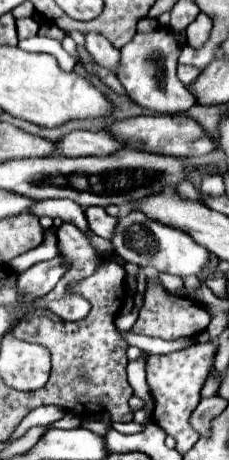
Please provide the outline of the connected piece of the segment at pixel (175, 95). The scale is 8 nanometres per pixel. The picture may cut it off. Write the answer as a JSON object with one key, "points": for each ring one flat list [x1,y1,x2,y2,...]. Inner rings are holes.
{"points":[[158,28,150,34,136,34,132,42,128,42,120,50,120,70,118,78,126,88,128,96,142,108,160,112,160,114,180,114,192,108,196,102,188,88,176,76,176,58,180,54,180,44,174,38,170,28]]}

